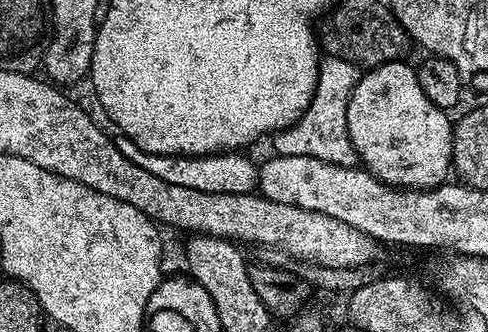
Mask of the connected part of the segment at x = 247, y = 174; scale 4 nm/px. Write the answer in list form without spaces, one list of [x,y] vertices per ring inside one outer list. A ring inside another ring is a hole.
[[[122,134],[116,135],[113,142],[117,146],[117,150],[130,162],[170,184],[187,186],[187,188],[209,193],[233,194],[248,194],[254,191],[258,185],[258,167],[256,163],[253,164],[243,157],[243,154],[237,152],[204,157],[163,156],[153,155],[141,150],[128,136]]]

